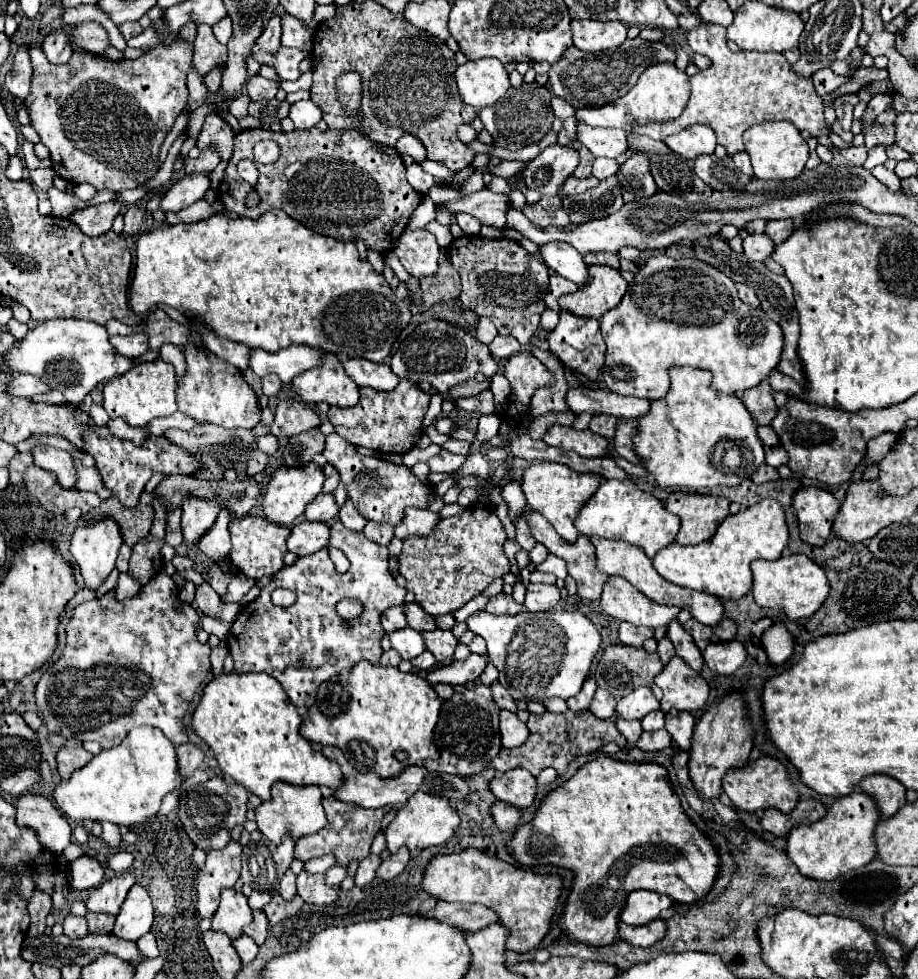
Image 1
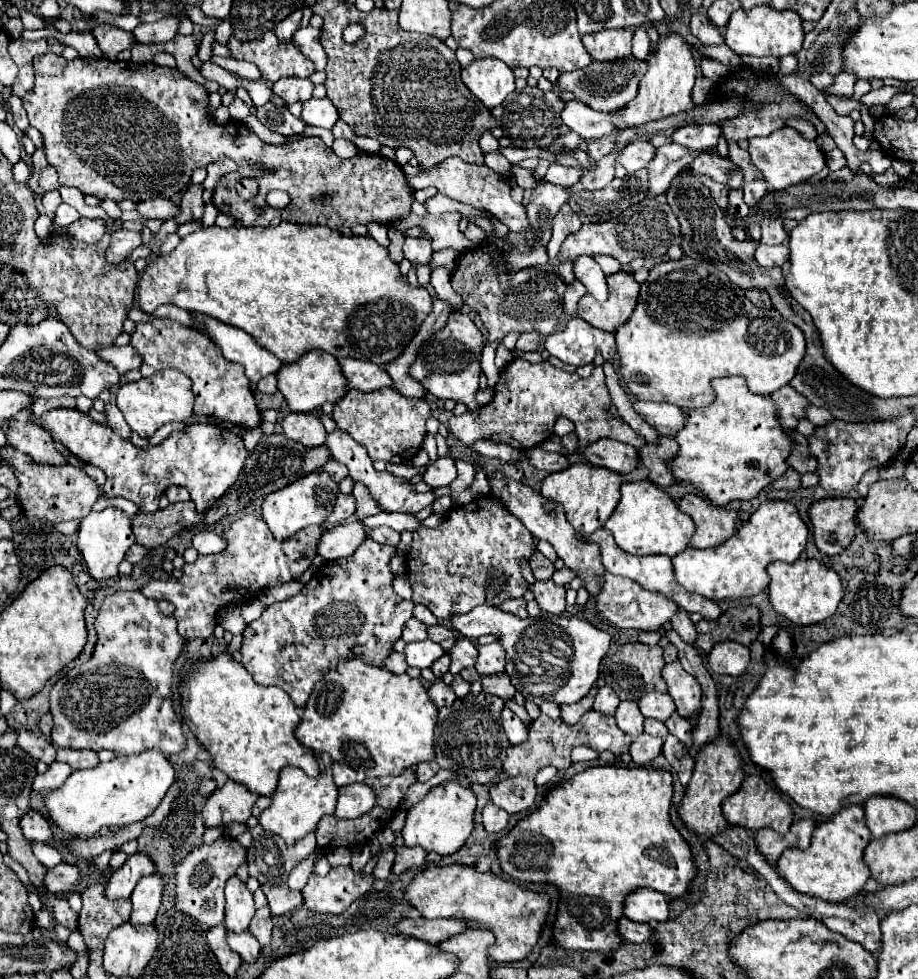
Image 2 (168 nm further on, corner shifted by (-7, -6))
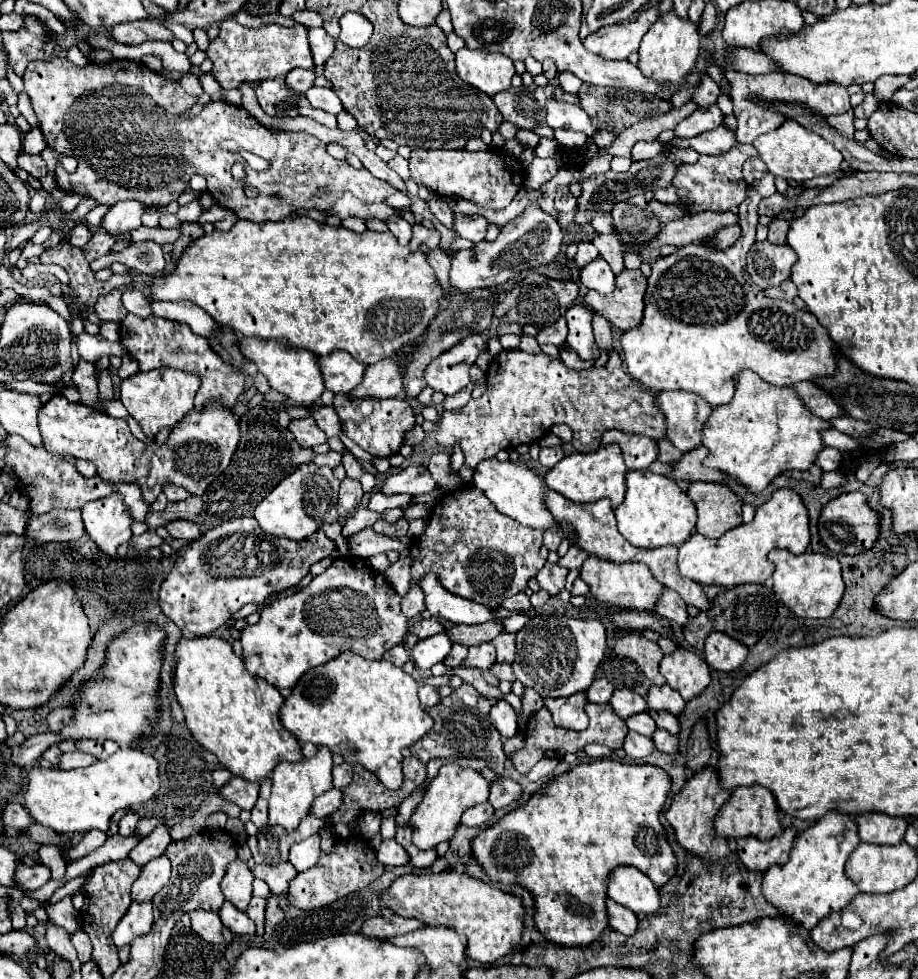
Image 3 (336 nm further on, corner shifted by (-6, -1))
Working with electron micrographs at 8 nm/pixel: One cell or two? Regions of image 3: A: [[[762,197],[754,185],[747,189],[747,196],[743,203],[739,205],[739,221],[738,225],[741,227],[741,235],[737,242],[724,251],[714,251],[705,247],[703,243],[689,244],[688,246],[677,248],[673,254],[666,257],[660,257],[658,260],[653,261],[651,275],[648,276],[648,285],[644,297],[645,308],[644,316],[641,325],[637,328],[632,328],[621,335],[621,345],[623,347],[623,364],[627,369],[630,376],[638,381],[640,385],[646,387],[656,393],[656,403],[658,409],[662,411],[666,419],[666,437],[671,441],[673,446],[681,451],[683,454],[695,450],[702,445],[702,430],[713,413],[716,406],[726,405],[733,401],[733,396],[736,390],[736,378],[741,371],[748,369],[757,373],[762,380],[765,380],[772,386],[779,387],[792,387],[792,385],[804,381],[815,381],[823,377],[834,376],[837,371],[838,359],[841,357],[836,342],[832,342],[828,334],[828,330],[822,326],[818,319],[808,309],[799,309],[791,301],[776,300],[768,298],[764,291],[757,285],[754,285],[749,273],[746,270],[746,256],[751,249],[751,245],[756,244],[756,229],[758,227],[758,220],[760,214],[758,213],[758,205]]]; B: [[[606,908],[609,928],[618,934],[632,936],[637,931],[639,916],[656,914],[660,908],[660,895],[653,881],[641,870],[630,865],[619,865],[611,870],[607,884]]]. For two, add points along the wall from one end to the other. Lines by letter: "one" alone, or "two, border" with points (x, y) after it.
A: two, border (656, 393), (664, 390), (685, 389), (699, 394), (713, 407)
B: two, border (608, 897), (628, 907), (638, 916)

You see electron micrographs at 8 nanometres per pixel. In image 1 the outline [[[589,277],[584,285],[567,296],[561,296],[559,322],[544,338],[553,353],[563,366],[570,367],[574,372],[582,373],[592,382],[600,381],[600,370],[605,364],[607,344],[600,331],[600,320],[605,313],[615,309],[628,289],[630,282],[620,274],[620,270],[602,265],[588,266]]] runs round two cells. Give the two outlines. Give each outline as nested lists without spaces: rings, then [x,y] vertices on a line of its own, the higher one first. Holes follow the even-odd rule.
[[[590,265],[588,273],[584,285],[559,298],[559,308],[577,317],[601,320],[605,313],[615,309],[623,300],[630,282],[613,267]]]
[[[560,310],[559,322],[551,332],[545,333],[544,338],[553,353],[563,366],[570,367],[574,372],[582,373],[592,382],[600,381],[600,370],[605,364],[607,344],[600,331],[600,320],[577,317],[568,311]]]

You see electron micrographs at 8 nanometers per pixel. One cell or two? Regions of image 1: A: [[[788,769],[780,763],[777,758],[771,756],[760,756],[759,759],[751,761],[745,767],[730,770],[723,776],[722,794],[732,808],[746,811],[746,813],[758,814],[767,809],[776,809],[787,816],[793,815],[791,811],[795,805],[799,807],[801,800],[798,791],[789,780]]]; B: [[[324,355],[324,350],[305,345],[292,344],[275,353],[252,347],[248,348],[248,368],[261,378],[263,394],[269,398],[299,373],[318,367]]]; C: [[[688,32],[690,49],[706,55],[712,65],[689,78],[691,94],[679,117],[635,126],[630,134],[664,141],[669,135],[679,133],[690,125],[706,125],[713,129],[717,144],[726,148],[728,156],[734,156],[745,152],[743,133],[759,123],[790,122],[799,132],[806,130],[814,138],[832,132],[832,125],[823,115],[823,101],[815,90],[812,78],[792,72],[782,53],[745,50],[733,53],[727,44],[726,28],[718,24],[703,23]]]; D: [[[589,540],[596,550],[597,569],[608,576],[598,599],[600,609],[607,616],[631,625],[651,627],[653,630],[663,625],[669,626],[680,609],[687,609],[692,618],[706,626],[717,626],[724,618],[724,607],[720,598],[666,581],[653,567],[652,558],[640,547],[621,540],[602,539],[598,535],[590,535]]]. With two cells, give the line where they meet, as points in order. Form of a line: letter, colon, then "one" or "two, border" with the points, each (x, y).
A: one
B: two, border (261, 378), (267, 373), (273, 373), (285, 385)
C: one
D: two, border (608, 576), (610, 574), (622, 576), (648, 598), (661, 604), (676, 605), (680, 608)

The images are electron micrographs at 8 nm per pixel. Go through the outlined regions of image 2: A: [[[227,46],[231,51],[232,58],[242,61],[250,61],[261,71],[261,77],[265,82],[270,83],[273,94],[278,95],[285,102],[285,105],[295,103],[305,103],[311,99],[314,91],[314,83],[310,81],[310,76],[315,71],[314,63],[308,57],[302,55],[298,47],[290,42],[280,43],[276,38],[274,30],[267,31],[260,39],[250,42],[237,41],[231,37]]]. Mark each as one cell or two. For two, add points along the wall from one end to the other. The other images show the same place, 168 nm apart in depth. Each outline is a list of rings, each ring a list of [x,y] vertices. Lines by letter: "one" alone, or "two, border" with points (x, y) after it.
A: two, border (308, 78), (282, 76), (270, 84)

